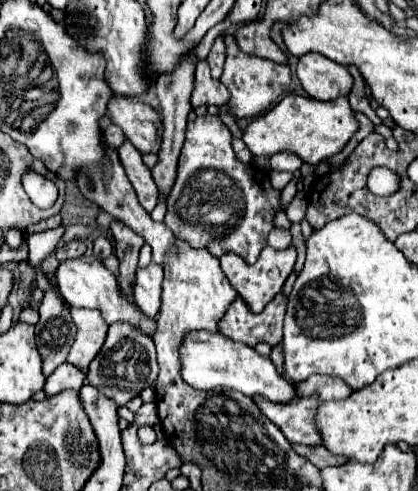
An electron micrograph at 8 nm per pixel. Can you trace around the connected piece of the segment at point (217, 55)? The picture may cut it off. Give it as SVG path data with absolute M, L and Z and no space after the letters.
M217 37L209 55L207 55L207 63L211 65L211 75L215 79L221 77L221 71L223 71L223 63L225 63L225 45L223 45L223 39Z

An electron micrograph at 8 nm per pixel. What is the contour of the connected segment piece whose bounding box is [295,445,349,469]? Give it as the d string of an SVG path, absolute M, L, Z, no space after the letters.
M295 445L295 451L303 457L307 457L315 467L325 469L331 465L343 465L349 459L341 459L341 455L333 455L331 451L325 451L325 447L309 447L309 445Z

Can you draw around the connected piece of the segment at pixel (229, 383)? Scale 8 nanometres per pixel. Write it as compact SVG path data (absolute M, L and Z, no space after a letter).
M195 331L185 337L185 345L181 347L181 377L195 389L213 389L227 387L241 391L243 395L265 395L273 403L289 403L297 399L297 389L291 381L277 373L273 361L269 357L259 355L253 347L245 343L231 341L221 333Z

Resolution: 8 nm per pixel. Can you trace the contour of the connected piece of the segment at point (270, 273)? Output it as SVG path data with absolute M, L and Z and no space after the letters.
M289 245L283 251L277 251L273 247L265 247L257 259L255 265L245 263L239 255L227 253L221 257L221 271L225 273L225 277L229 279L229 283L233 285L233 289L245 299L245 303L249 305L249 309L253 313L261 313L267 303L271 303L275 299L275 295L281 291L285 279L289 277L289 273L293 271L293 265L297 261L297 249L295 245Z

